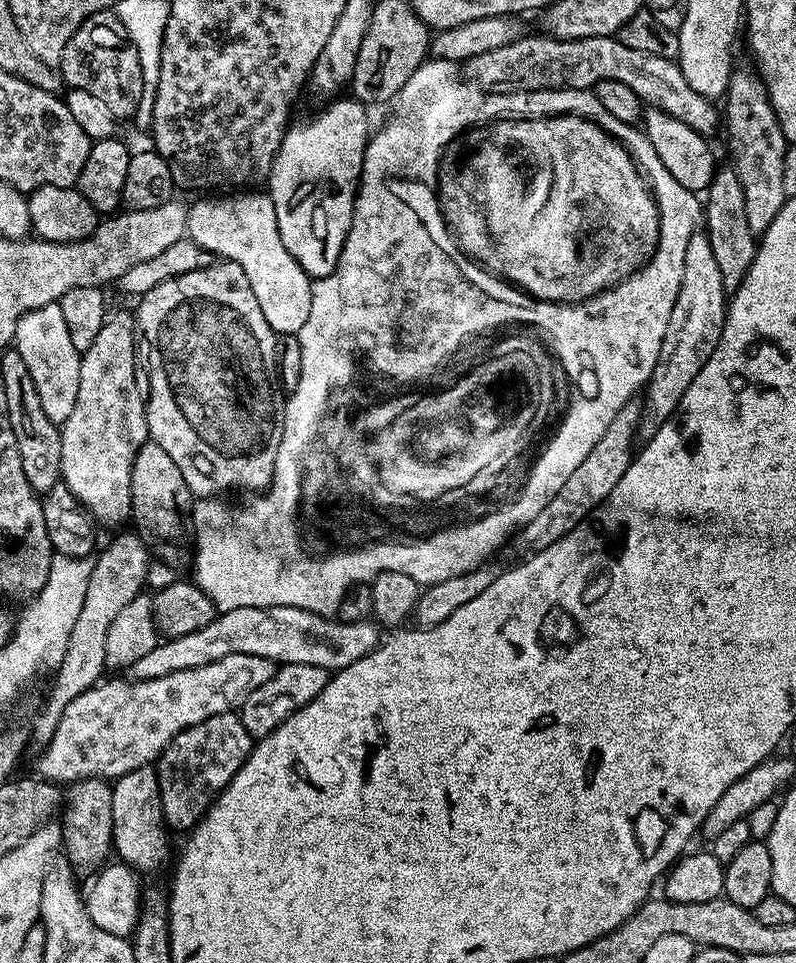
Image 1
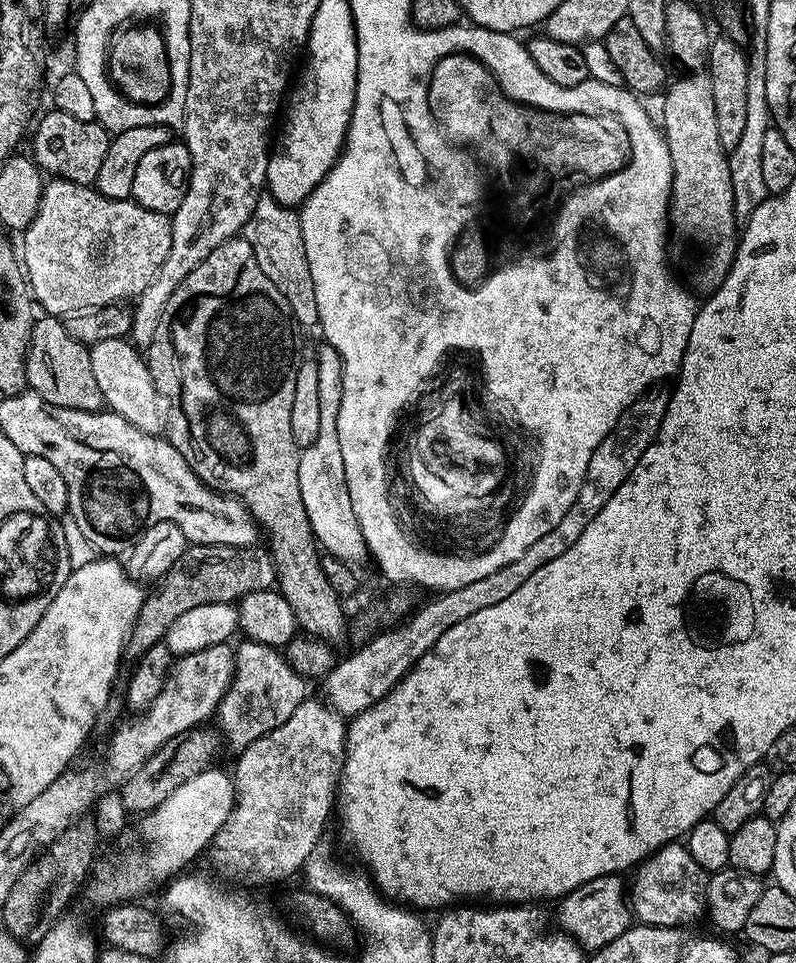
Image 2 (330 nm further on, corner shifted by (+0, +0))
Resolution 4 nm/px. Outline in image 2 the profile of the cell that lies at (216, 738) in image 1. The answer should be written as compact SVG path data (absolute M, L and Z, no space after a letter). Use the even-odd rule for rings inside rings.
M241 639L241 644L235 645L236 669L232 675L232 681L228 687L228 693L222 698L222 702L217 706L214 713L215 727L219 735L228 743L228 748L232 754L239 754L246 746L250 746L258 738L262 738L270 730L282 726L290 714L294 714L297 706L306 698L304 692L305 677L292 669L292 664L288 661L287 655L279 648L273 648L270 644L263 644L257 640Z

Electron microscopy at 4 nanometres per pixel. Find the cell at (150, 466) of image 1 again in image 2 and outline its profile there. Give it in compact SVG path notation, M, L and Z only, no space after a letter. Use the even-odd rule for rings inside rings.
M41 315L32 325L28 353L26 354L26 378L28 388L37 392L46 402L70 410L98 412L105 407L102 390L94 378L94 366L90 366L90 348L70 338L64 320L59 316Z

